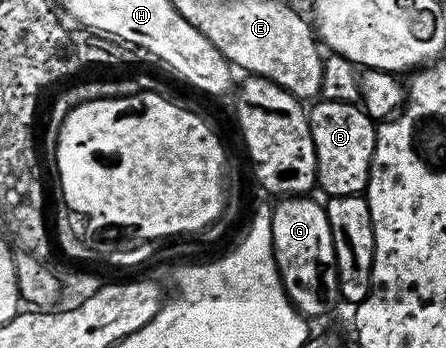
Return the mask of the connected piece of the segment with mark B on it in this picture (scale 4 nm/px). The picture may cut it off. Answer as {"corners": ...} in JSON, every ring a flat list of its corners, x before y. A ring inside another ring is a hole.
{"corners":[[321,99,308,108,307,116,310,123,311,138,315,147,315,161,317,162,316,186,325,190,326,196,360,195,369,186,369,170,373,154,377,148,378,124,368,115,364,106,357,103,344,103]]}

